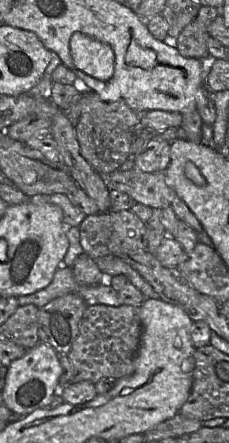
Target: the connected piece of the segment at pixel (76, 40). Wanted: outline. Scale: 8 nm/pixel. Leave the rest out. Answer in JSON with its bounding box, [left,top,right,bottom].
[70,32,115,81]

